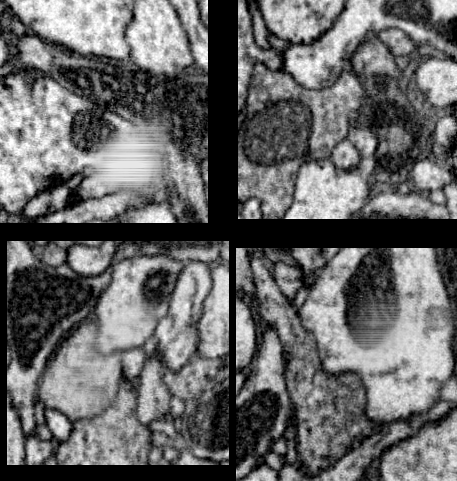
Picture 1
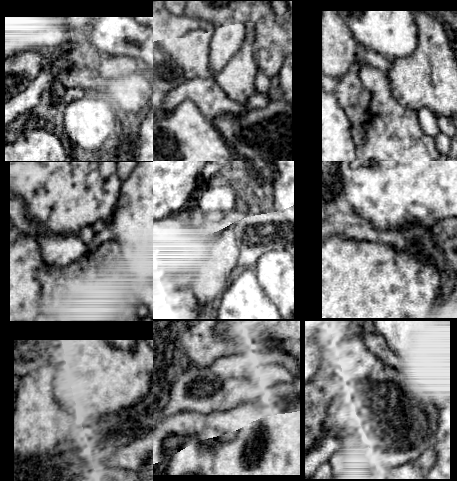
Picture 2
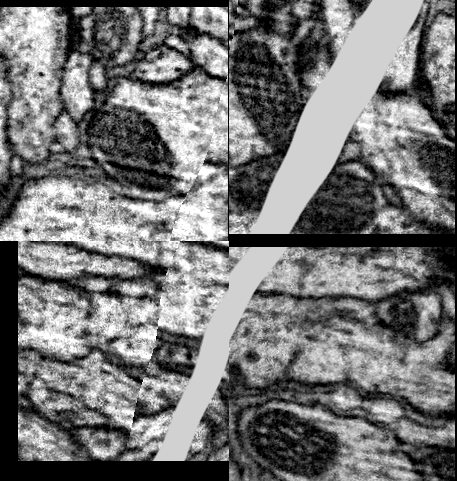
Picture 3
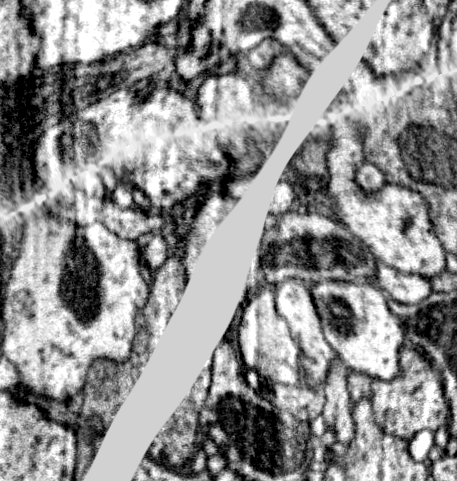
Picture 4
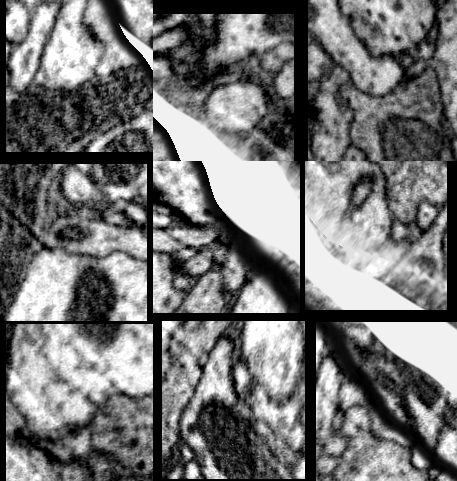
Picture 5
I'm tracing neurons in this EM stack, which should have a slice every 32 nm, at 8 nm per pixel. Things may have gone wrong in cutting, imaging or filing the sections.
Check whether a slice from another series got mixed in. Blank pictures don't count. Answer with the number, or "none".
3

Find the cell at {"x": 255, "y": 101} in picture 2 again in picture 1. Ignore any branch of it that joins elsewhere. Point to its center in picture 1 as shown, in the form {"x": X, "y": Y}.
{"x": 50, "y": 255}

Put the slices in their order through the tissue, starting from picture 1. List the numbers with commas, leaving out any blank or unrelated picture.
1, 4, 5, 2

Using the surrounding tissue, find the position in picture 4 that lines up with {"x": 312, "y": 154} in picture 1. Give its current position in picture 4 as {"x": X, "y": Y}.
{"x": 403, "y": 179}

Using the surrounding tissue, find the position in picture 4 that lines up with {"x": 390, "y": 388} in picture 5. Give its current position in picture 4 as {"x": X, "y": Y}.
{"x": 431, "y": 360}

